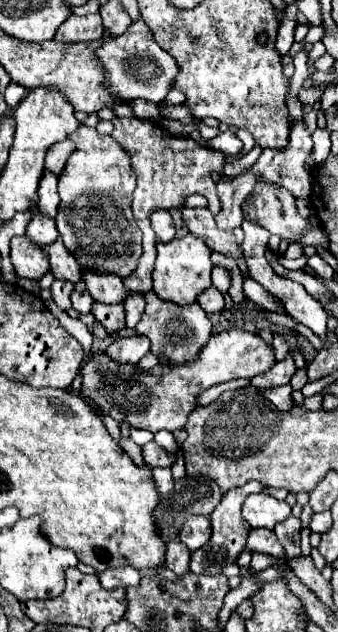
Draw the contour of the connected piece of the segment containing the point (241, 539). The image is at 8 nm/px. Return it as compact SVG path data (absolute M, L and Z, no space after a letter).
M247 482L243 486L227 490L223 494L223 500L219 502L219 506L211 514L213 534L211 534L209 544L191 554L191 572L195 572L195 574L217 574L217 572L221 572L221 566L217 566L213 562L223 562L223 566L227 566L227 564L237 560L237 556L247 548L247 536L251 530L251 526L247 526L245 518L241 516L241 506L249 494L259 494L263 490L265 490L265 486L261 482Z

